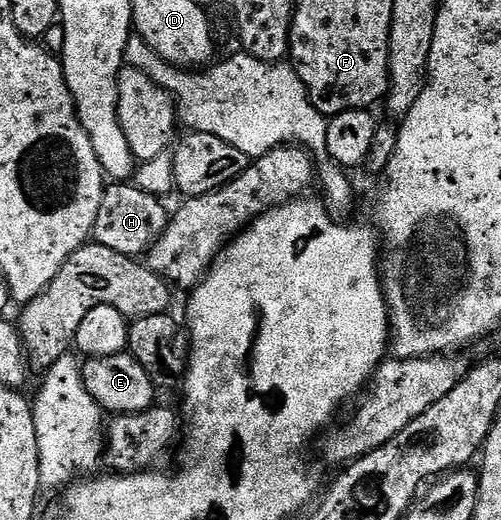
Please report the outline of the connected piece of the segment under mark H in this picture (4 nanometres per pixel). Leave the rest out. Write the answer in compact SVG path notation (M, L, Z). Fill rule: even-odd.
M109 183L105 186L103 203L99 203L99 215L95 215L95 227L93 228L92 240L103 247L111 247L111 251L119 251L119 255L140 258L148 254L157 236L164 231L169 224L170 214L165 213L162 198L152 197L150 193L145 193L138 189L133 183Z

